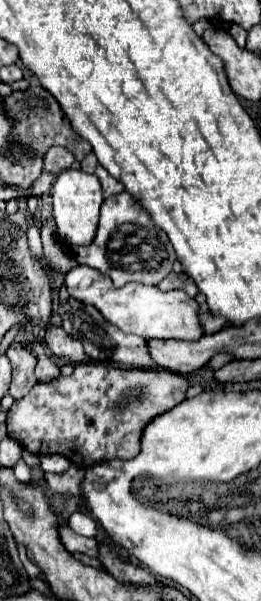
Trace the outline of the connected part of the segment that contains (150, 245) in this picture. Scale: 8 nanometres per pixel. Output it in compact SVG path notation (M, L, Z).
M121 193L103 201L95 239L91 241L91 245L73 247L73 259L79 265L93 267L111 277L113 285L117 287L123 287L125 283L157 285L171 273L175 251L167 235L149 219L147 211L129 193Z

